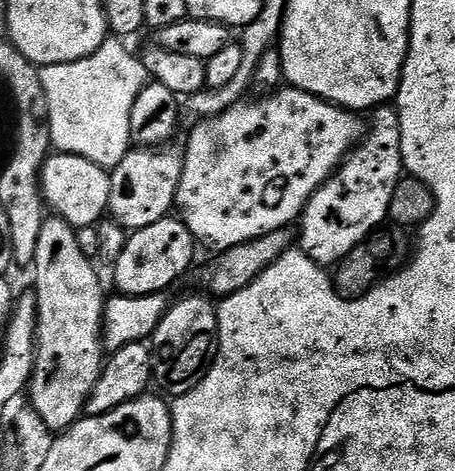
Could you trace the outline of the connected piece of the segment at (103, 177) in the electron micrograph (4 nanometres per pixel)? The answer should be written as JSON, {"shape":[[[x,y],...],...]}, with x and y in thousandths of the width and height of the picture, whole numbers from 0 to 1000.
{"shape":[[[121,323],[92,350],[92,425],[108,450],[136,461],[165,486],[213,480],[242,442],[242,367],[193,338]]]}

